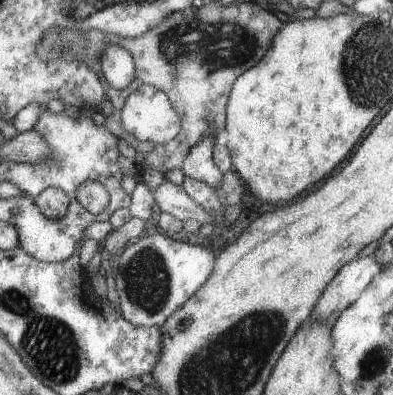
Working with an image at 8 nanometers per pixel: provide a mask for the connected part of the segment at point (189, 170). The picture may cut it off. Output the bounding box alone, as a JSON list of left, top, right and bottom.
[183,134,224,188]

